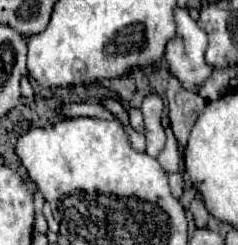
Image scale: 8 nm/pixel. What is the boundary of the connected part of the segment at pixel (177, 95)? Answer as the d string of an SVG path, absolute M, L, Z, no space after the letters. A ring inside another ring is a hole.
M176 78L168 82L166 100L168 100L168 110L170 110L170 124L178 140L178 146L180 146L180 154L184 156L188 134L196 118L202 114L206 100L198 94L190 94L188 90L184 90Z

